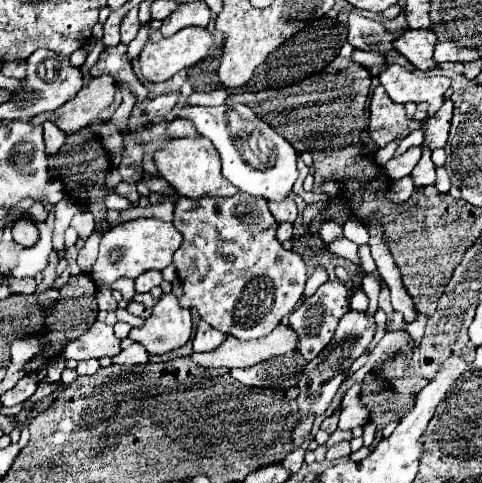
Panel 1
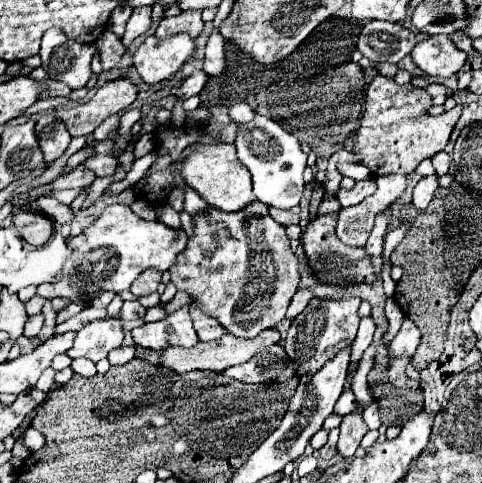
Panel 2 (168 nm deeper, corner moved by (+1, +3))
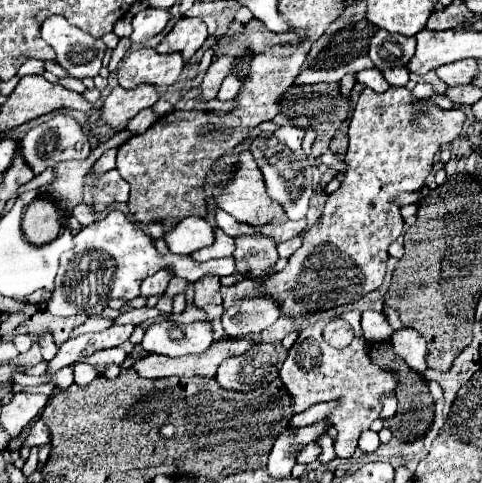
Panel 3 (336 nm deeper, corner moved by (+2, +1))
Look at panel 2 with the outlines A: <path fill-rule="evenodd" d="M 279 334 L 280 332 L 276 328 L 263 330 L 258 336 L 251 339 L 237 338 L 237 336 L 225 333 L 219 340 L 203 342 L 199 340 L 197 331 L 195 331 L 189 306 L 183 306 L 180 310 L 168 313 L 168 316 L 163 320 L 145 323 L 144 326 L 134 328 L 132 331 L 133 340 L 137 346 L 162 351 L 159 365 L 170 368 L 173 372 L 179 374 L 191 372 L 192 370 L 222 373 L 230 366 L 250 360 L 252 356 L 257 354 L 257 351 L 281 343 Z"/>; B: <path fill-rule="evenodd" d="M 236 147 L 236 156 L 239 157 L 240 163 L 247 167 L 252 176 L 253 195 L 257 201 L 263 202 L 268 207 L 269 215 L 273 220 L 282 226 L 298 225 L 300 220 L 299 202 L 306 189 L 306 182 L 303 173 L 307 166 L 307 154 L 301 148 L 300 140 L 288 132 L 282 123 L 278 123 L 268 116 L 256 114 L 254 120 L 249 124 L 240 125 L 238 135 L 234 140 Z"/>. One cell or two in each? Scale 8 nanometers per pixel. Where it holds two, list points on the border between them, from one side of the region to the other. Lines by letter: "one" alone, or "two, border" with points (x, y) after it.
A: two, border (200, 341), (191, 347), (169, 346), (161, 350)
B: two, border (298, 205), (288, 209), (268, 207)

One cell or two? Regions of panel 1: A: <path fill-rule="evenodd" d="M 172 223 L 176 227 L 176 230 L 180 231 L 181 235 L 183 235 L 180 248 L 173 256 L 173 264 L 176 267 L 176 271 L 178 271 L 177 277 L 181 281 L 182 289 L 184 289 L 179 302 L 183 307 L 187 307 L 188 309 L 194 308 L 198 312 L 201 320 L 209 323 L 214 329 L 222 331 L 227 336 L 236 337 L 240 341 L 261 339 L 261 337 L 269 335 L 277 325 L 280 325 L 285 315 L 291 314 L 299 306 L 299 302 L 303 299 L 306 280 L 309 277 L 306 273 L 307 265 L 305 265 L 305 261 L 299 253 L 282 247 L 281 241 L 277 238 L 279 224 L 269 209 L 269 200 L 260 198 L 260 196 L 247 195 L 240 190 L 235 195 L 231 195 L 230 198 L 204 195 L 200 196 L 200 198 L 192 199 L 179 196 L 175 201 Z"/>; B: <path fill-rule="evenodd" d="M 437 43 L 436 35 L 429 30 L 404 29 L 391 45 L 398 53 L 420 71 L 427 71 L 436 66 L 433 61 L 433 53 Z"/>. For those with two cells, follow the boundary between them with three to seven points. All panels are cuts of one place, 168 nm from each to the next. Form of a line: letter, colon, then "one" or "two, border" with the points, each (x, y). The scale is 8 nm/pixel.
A: one
B: one

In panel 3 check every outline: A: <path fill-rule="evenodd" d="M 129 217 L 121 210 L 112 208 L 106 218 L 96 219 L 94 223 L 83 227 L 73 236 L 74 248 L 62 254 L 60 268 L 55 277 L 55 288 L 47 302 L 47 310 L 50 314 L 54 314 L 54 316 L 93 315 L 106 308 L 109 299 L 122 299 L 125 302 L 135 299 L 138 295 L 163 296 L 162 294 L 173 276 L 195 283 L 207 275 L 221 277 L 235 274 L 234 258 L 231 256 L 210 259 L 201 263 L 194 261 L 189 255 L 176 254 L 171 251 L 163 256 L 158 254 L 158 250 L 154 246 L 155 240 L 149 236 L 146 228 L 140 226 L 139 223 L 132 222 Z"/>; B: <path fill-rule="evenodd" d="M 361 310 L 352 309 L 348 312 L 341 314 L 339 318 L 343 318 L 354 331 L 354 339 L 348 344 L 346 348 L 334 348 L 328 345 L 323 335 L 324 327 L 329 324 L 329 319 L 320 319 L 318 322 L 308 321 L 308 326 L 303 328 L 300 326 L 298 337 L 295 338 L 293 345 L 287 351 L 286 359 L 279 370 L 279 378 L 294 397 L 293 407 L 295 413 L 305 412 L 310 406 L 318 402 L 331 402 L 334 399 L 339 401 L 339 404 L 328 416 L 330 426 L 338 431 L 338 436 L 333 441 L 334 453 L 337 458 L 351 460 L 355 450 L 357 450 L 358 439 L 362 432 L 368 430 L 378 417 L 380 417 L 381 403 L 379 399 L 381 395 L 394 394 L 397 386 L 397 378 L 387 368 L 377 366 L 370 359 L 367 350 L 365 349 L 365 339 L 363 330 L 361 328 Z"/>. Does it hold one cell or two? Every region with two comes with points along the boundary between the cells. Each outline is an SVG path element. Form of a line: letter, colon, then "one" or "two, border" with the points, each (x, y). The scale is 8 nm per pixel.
A: two, border (173, 275), (165, 269), (158, 269), (140, 283), (139, 294)
B: one

